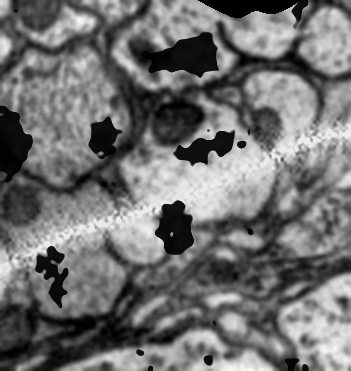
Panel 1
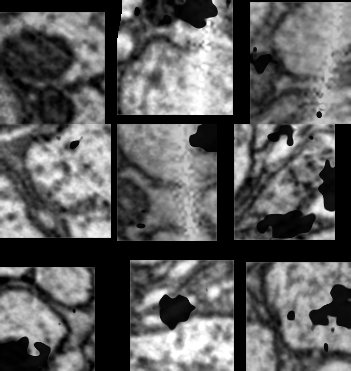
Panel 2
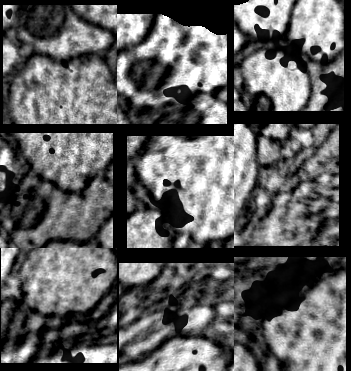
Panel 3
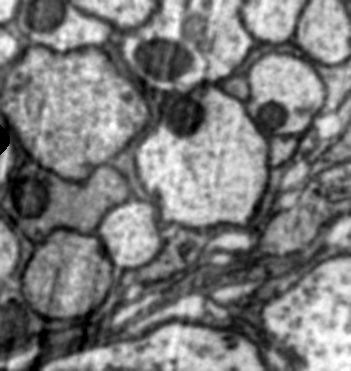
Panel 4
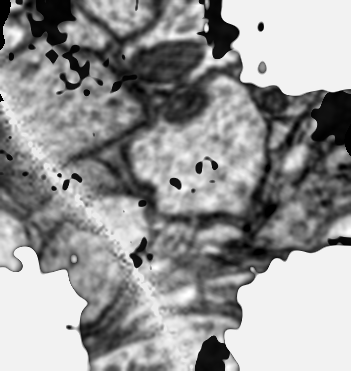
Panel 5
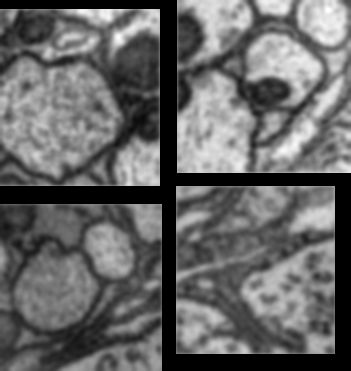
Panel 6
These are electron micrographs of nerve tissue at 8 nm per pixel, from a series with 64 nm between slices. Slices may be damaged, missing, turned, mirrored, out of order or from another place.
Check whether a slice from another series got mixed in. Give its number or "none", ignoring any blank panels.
none

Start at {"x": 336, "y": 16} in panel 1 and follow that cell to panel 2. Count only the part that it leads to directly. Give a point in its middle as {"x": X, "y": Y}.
{"x": 62, "y": 275}

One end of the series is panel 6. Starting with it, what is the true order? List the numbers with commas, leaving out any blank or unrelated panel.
6, 2, 5, 4, 3, 1

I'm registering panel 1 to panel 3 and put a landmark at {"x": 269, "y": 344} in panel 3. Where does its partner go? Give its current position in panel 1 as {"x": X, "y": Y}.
{"x": 281, "y": 330}

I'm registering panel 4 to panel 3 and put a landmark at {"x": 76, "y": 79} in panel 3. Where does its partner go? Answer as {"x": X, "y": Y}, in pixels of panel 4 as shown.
{"x": 75, "y": 71}

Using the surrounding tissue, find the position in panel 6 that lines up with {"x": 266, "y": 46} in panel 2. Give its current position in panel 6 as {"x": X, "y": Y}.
{"x": 8, "y": 305}

